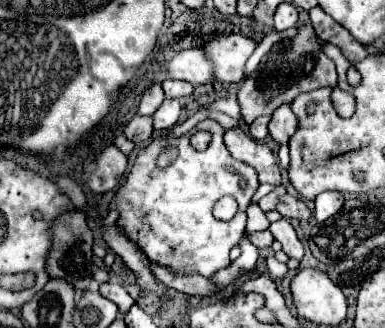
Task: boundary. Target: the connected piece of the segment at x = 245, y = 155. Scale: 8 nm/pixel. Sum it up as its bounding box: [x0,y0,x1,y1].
[224,128,280,184]

